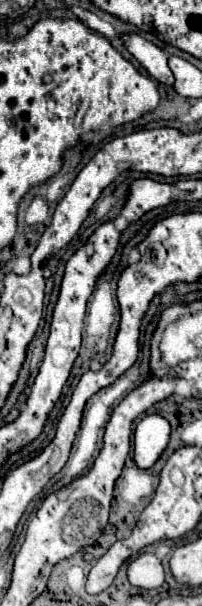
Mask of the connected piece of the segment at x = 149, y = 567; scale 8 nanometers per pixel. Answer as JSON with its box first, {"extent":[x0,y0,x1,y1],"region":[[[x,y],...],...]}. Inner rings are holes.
{"extent":[127,552,163,588],"region":[[[143,552],[129,562],[127,578],[137,588],[159,588],[163,584],[163,566],[153,554]]]}

